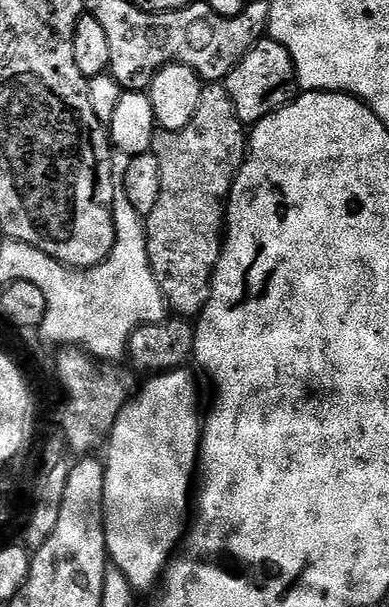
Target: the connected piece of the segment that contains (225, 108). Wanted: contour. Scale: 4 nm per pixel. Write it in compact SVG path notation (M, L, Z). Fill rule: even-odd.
M209 82L204 85L199 98L199 110L195 110L195 118L183 126L178 132L158 130L153 135L153 156L159 158L159 178L163 178L163 186L159 190L159 202L155 202L155 210L145 217L145 233L147 234L147 258L151 262L151 270L155 274L155 282L159 282L159 290L163 294L168 311L181 318L196 318L205 309L209 301L209 285L213 282L213 271L221 257L223 229L225 227L225 206L229 199L229 191L237 171L245 160L247 147L247 128L235 114L235 106L227 94L224 83Z

